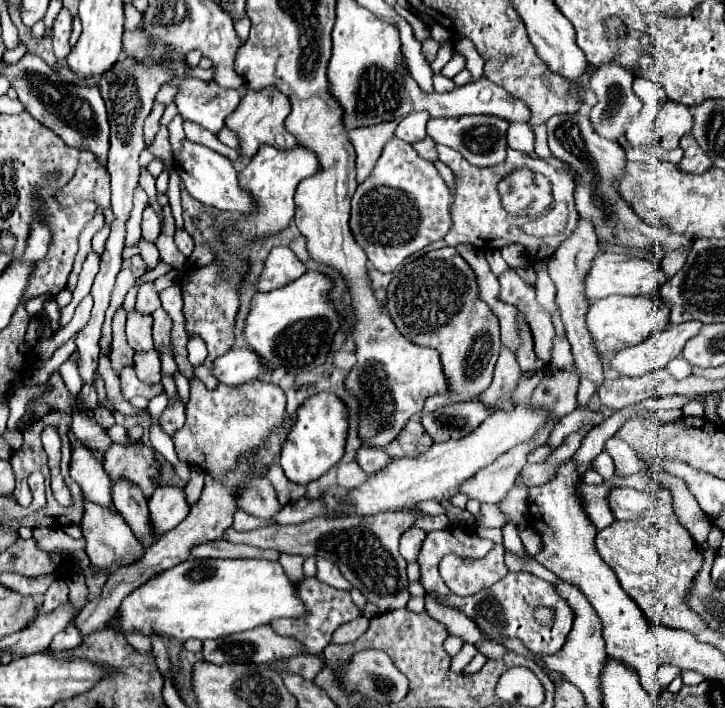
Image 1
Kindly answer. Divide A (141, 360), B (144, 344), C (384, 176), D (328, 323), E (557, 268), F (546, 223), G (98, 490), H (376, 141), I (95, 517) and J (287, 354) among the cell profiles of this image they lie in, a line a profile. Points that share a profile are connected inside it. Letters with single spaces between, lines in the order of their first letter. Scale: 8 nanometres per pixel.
A
B
C
D J
E
F
G
H
I

